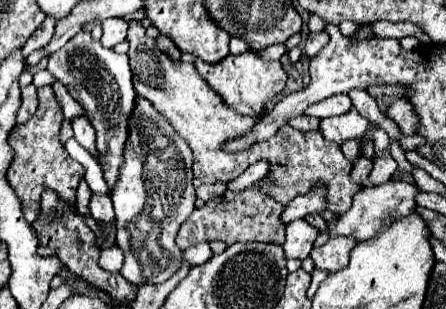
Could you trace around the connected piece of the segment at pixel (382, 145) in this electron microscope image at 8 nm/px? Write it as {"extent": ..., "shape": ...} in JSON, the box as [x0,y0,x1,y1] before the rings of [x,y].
{"extent":[373,129,390,153],"shape":[[[376,129],[373,134],[374,148],[377,153],[388,153],[390,137],[382,129]]]}

